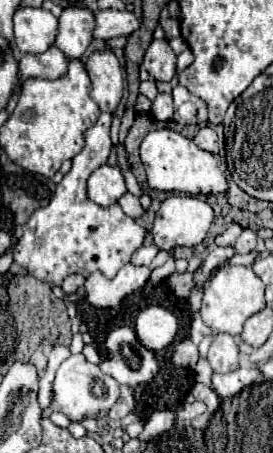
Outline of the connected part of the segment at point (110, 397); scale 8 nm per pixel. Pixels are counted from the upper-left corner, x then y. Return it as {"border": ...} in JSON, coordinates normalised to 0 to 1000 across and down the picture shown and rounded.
{"border":[[[267,781],[253,786],[209,817],[201,826],[201,848],[194,848],[194,883],[187,896],[158,903],[154,918],[183,921],[194,909],[231,909],[260,932],[297,932],[311,923],[348,923],[377,927],[407,896],[436,879],[436,848],[370,821],[355,804],[333,804],[304,781]]]}

